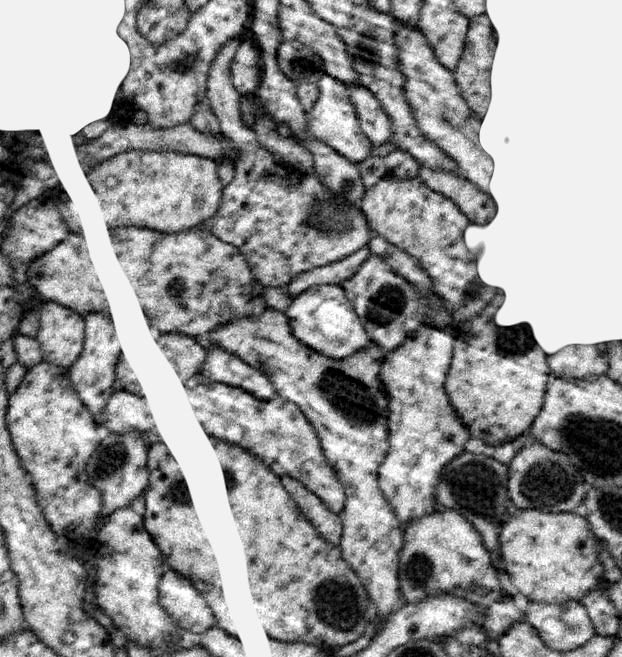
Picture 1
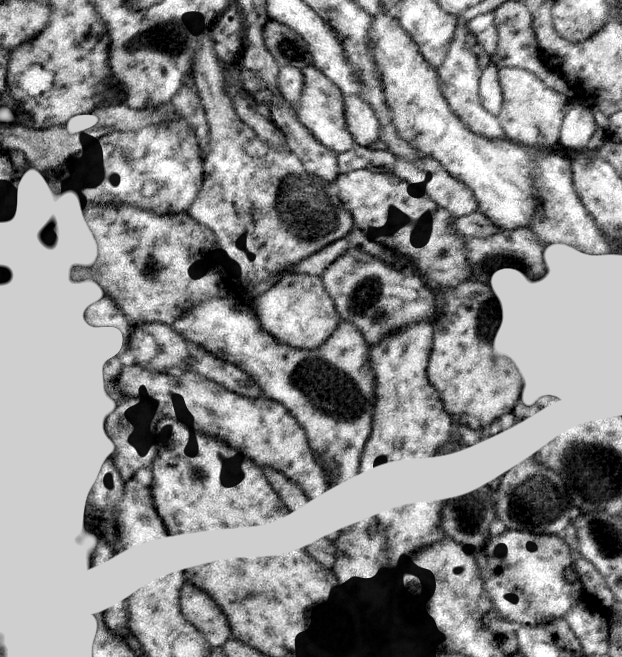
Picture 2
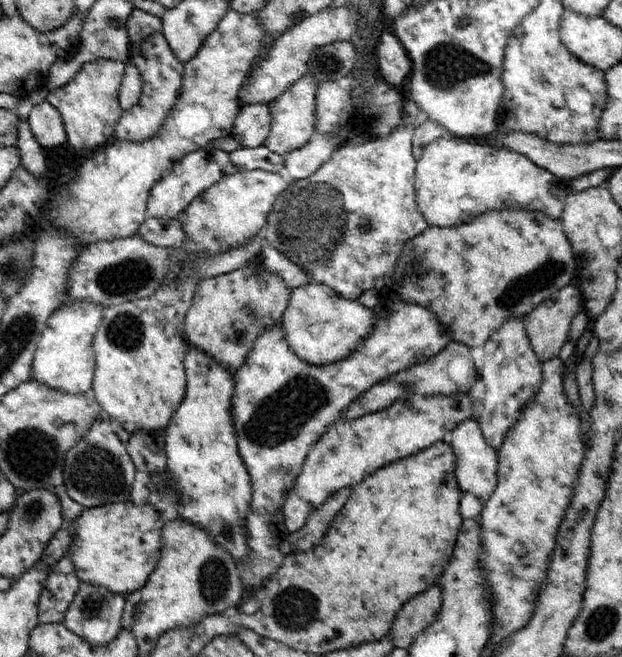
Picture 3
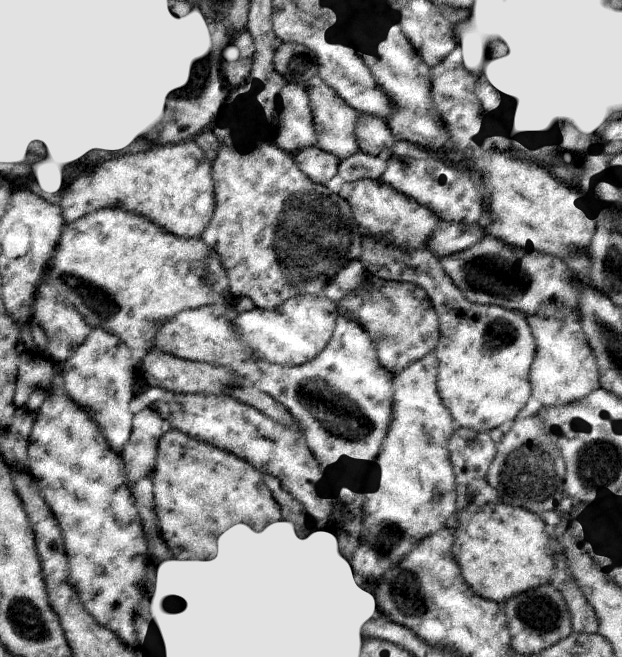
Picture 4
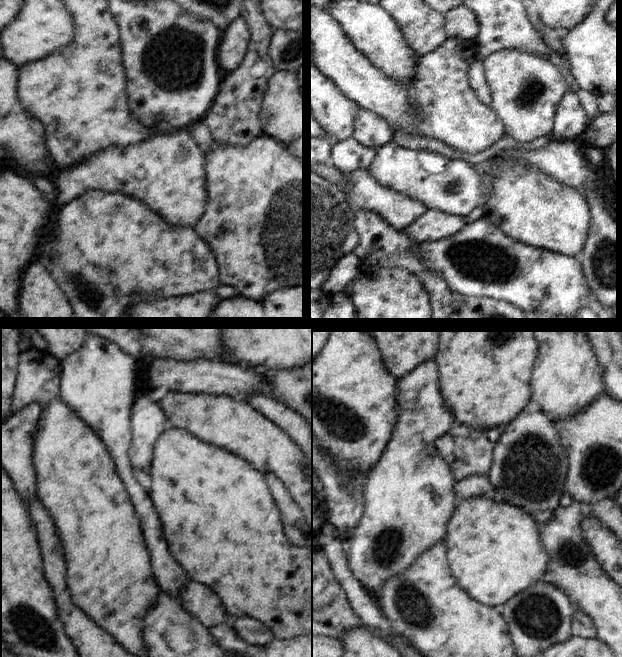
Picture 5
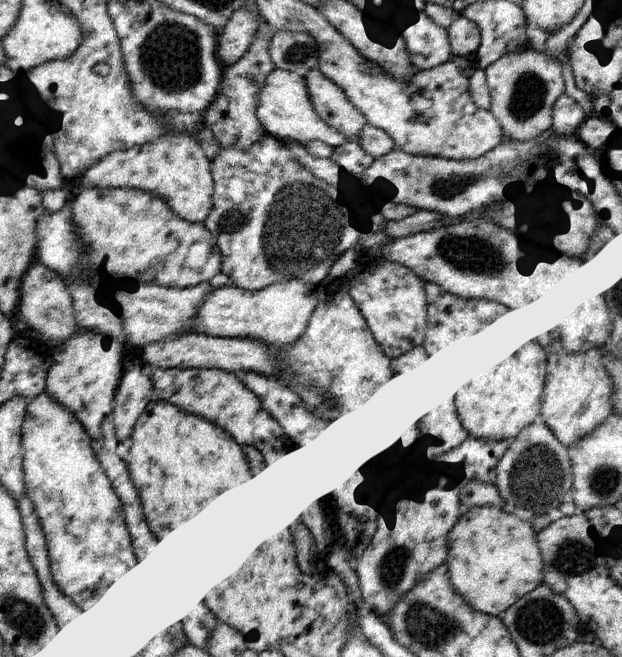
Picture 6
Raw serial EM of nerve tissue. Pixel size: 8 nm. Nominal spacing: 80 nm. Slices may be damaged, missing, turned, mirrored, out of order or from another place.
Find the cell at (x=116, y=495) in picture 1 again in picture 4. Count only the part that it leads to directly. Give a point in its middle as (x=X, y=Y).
(x=138, y=458)

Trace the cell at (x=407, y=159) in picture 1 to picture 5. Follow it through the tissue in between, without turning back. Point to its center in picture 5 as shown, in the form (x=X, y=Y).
(x=347, y=155)

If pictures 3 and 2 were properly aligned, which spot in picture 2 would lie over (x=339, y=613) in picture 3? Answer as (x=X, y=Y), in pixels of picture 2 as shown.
(x=279, y=617)

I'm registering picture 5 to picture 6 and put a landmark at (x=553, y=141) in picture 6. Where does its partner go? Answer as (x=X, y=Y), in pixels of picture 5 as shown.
(x=556, y=140)

